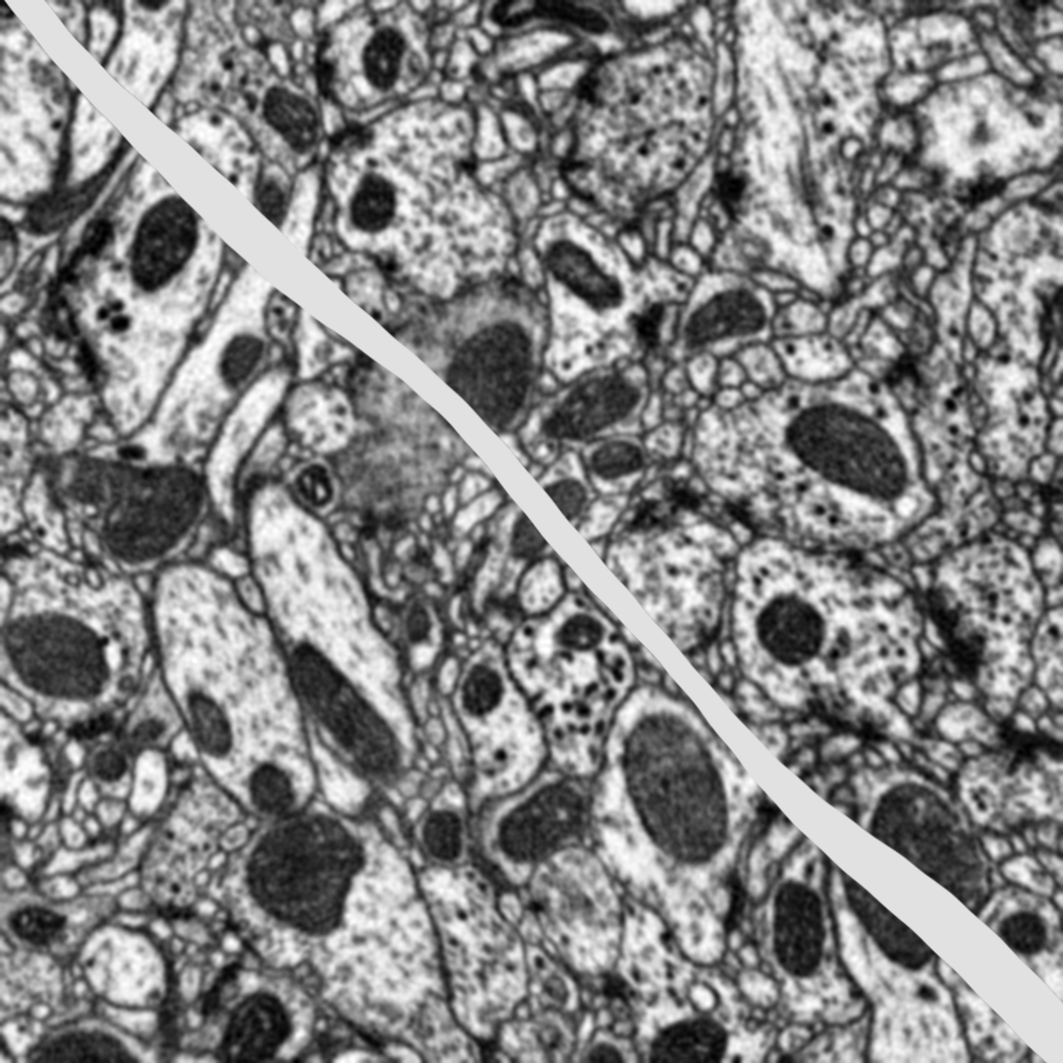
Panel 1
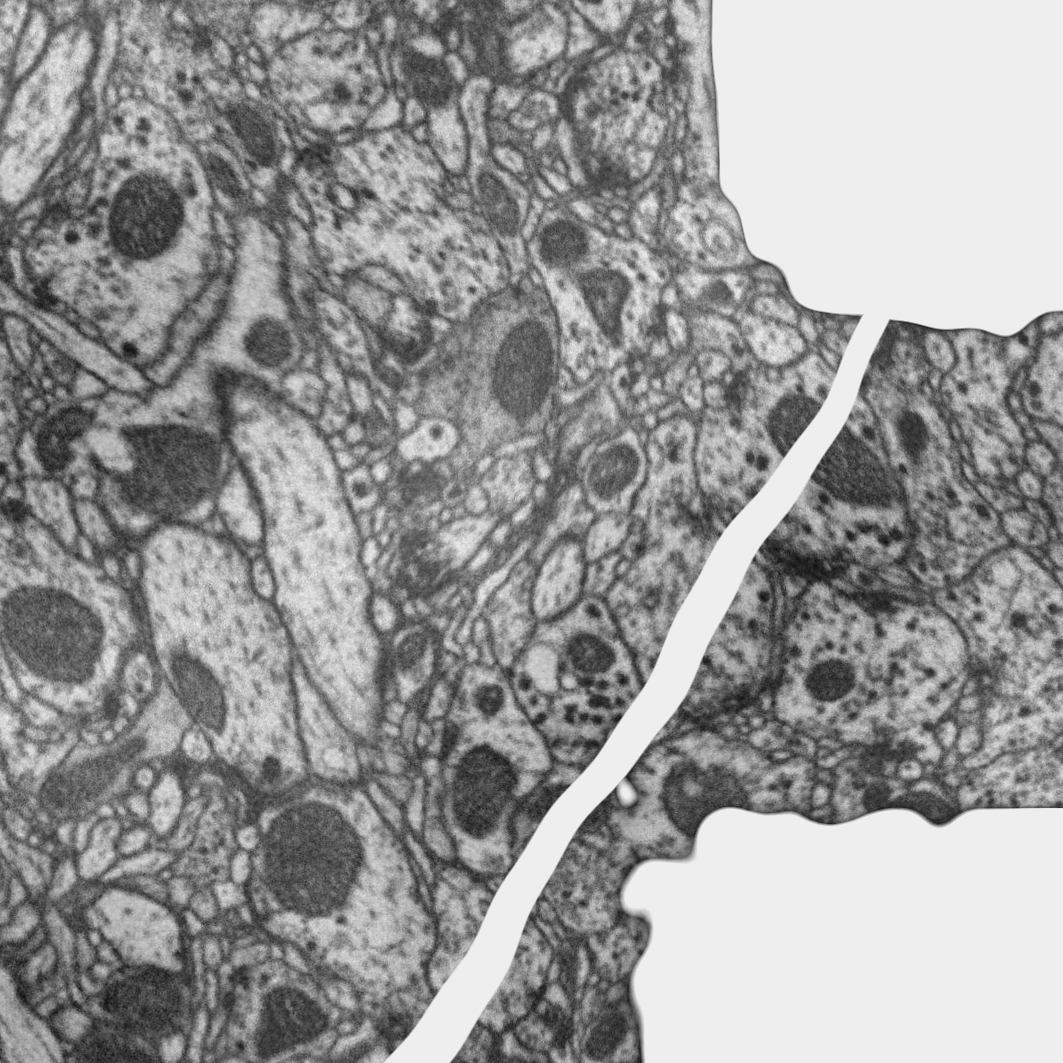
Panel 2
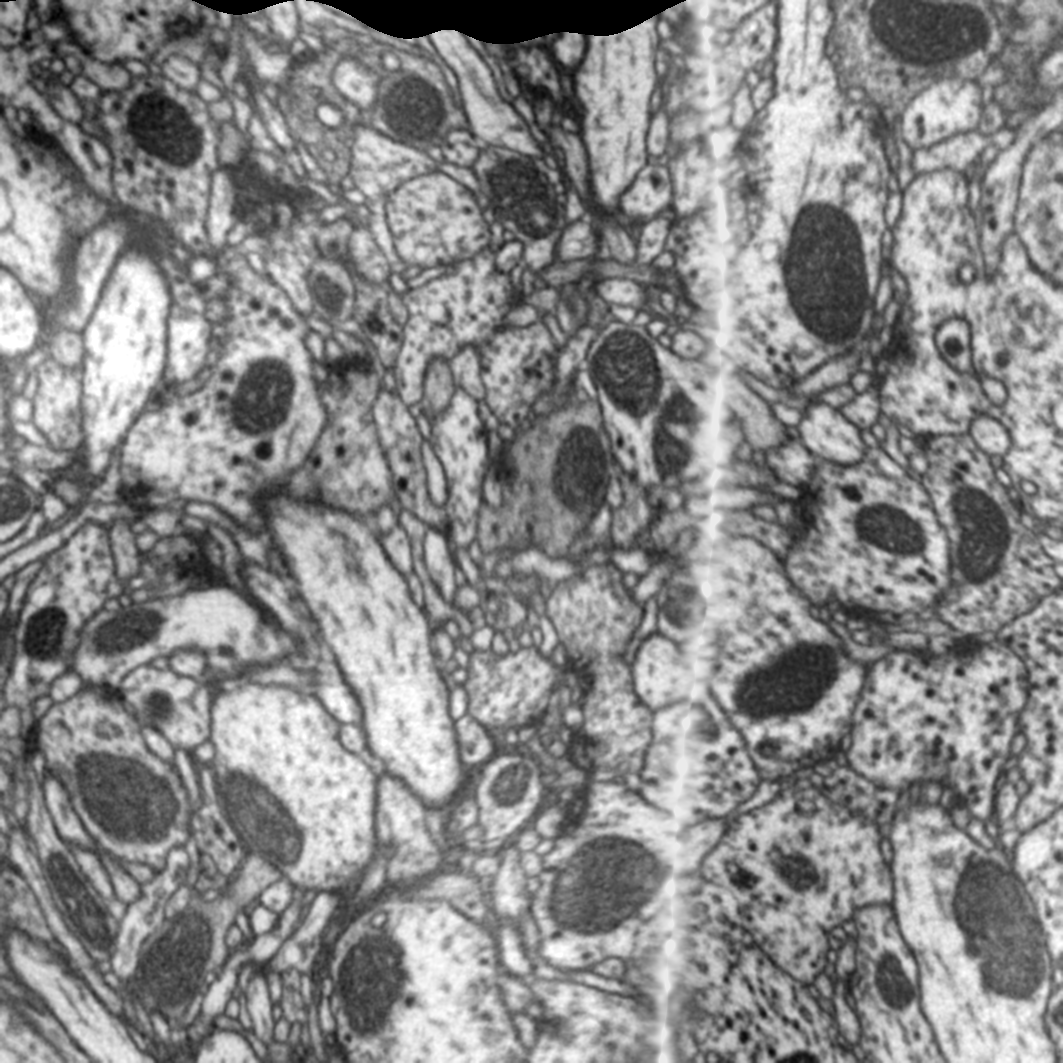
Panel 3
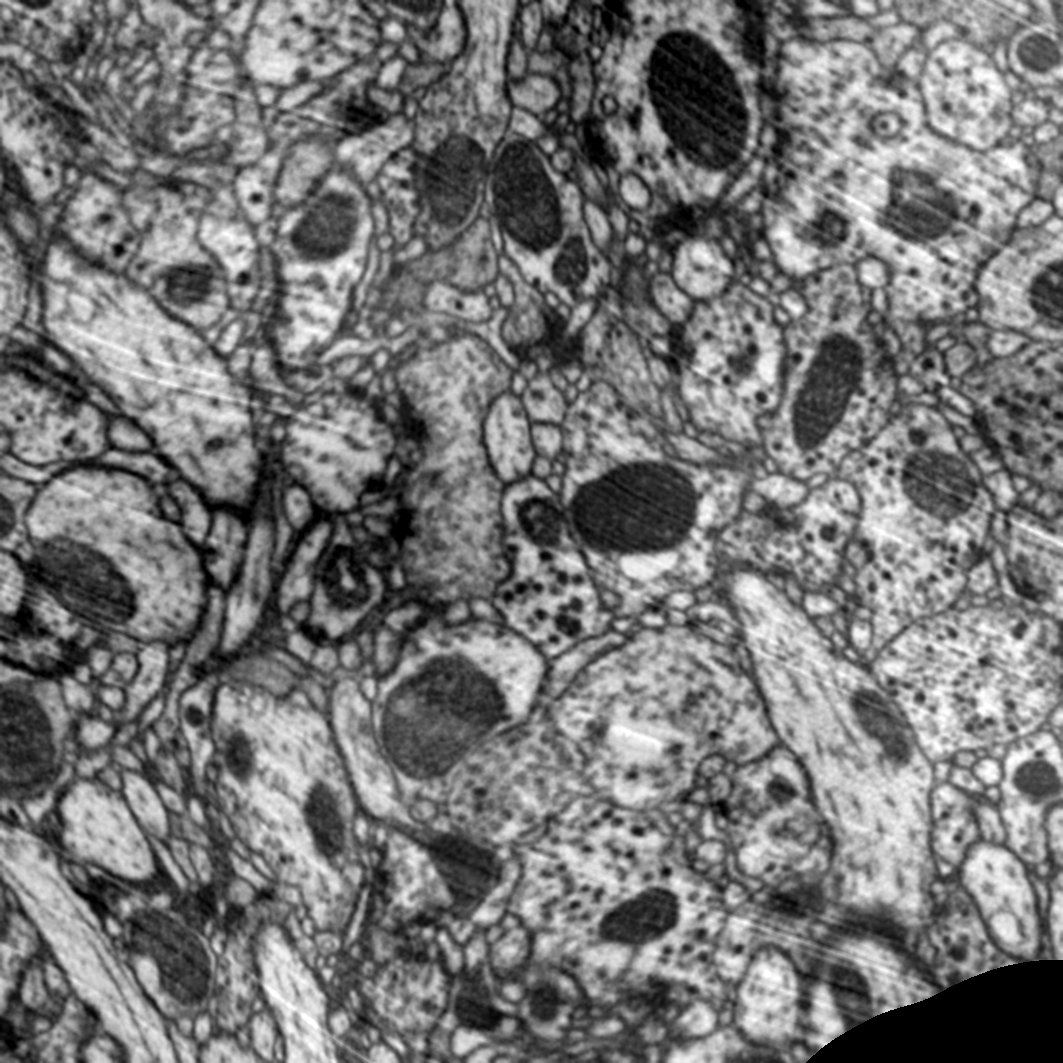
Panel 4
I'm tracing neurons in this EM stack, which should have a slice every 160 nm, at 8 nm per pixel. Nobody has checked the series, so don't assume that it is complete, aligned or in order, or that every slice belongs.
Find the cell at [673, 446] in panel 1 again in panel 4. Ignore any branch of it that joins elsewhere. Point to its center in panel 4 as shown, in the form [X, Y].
[643, 515]

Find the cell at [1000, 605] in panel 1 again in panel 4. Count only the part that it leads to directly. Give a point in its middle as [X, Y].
[924, 509]

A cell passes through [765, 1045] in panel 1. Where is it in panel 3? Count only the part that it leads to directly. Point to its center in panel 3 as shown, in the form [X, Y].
[788, 1051]

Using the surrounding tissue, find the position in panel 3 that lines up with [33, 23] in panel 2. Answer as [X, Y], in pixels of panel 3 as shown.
[127, 180]

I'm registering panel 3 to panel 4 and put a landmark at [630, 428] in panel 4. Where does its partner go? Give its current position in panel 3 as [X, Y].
[770, 594]

